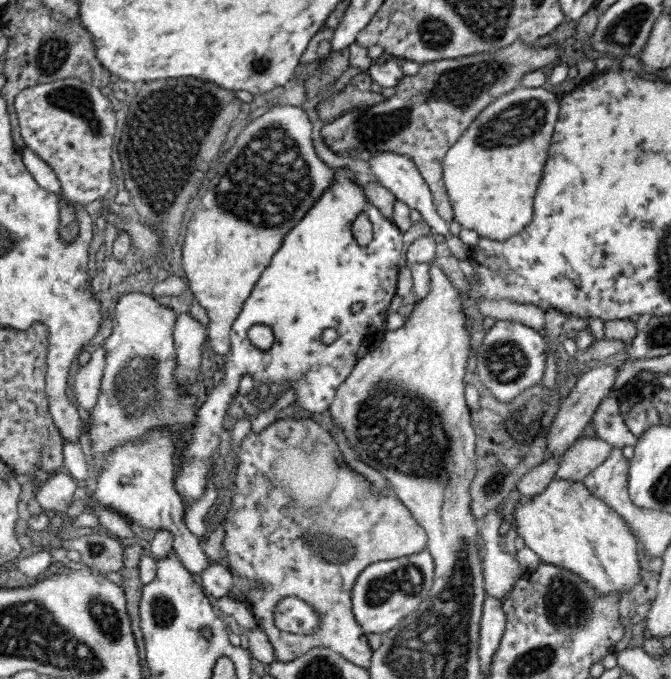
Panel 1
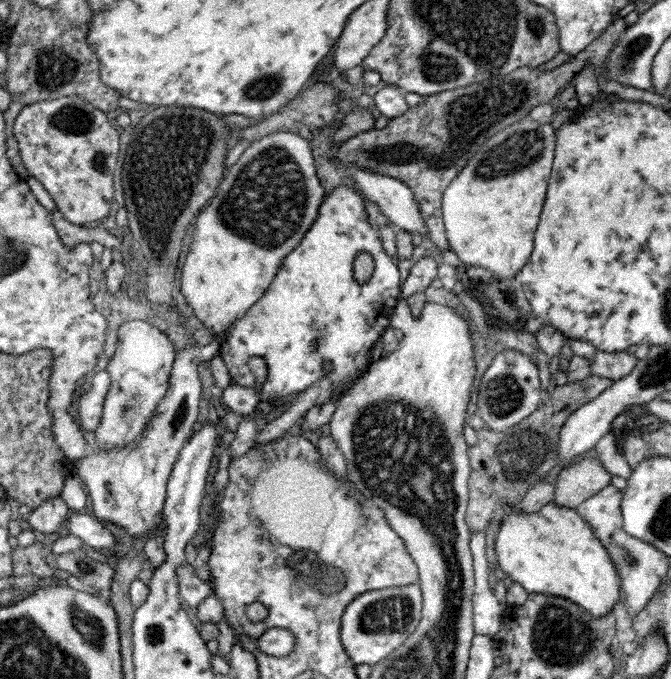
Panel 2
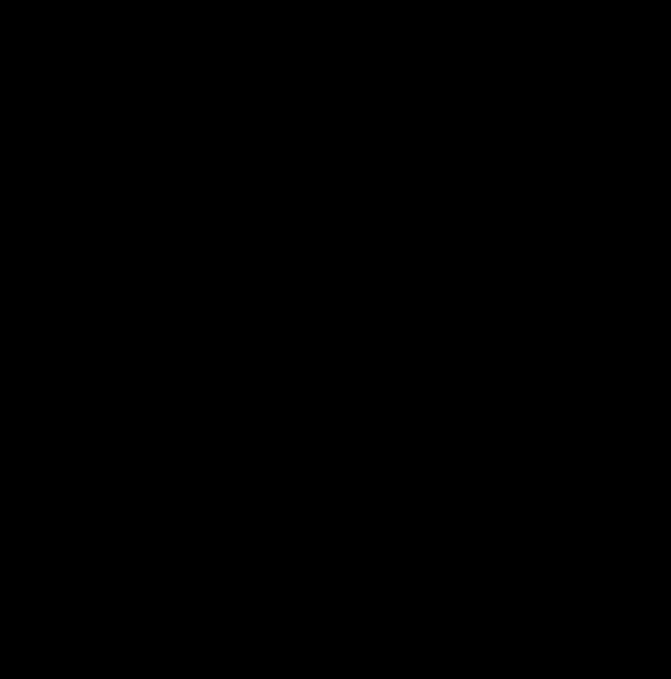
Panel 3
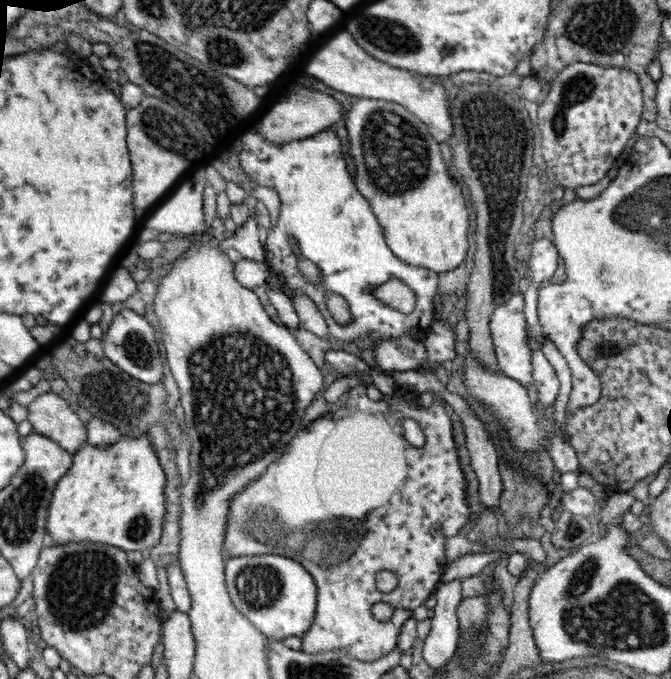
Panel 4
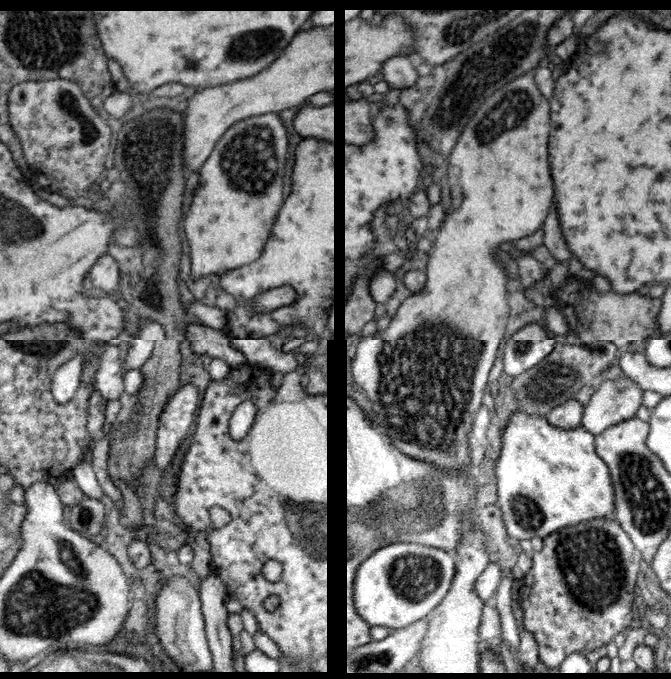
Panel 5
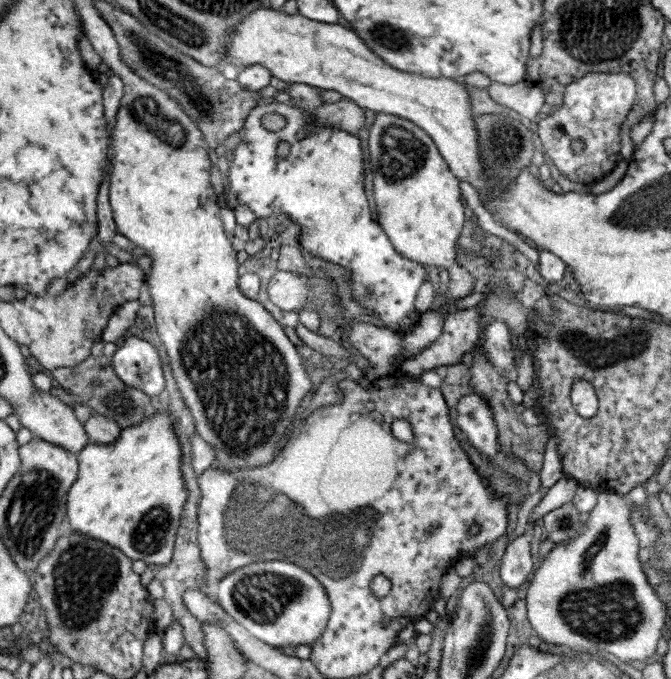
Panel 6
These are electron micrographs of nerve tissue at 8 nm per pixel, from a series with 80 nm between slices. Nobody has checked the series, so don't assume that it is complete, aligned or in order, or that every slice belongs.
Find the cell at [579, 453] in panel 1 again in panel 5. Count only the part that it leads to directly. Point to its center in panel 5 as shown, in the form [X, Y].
[616, 400]

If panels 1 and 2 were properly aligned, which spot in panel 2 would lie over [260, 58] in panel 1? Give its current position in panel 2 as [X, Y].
[261, 85]

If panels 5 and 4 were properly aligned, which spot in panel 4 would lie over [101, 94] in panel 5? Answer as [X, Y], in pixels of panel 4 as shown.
[541, 78]

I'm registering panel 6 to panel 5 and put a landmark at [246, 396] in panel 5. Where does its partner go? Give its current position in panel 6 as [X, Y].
[406, 412]

